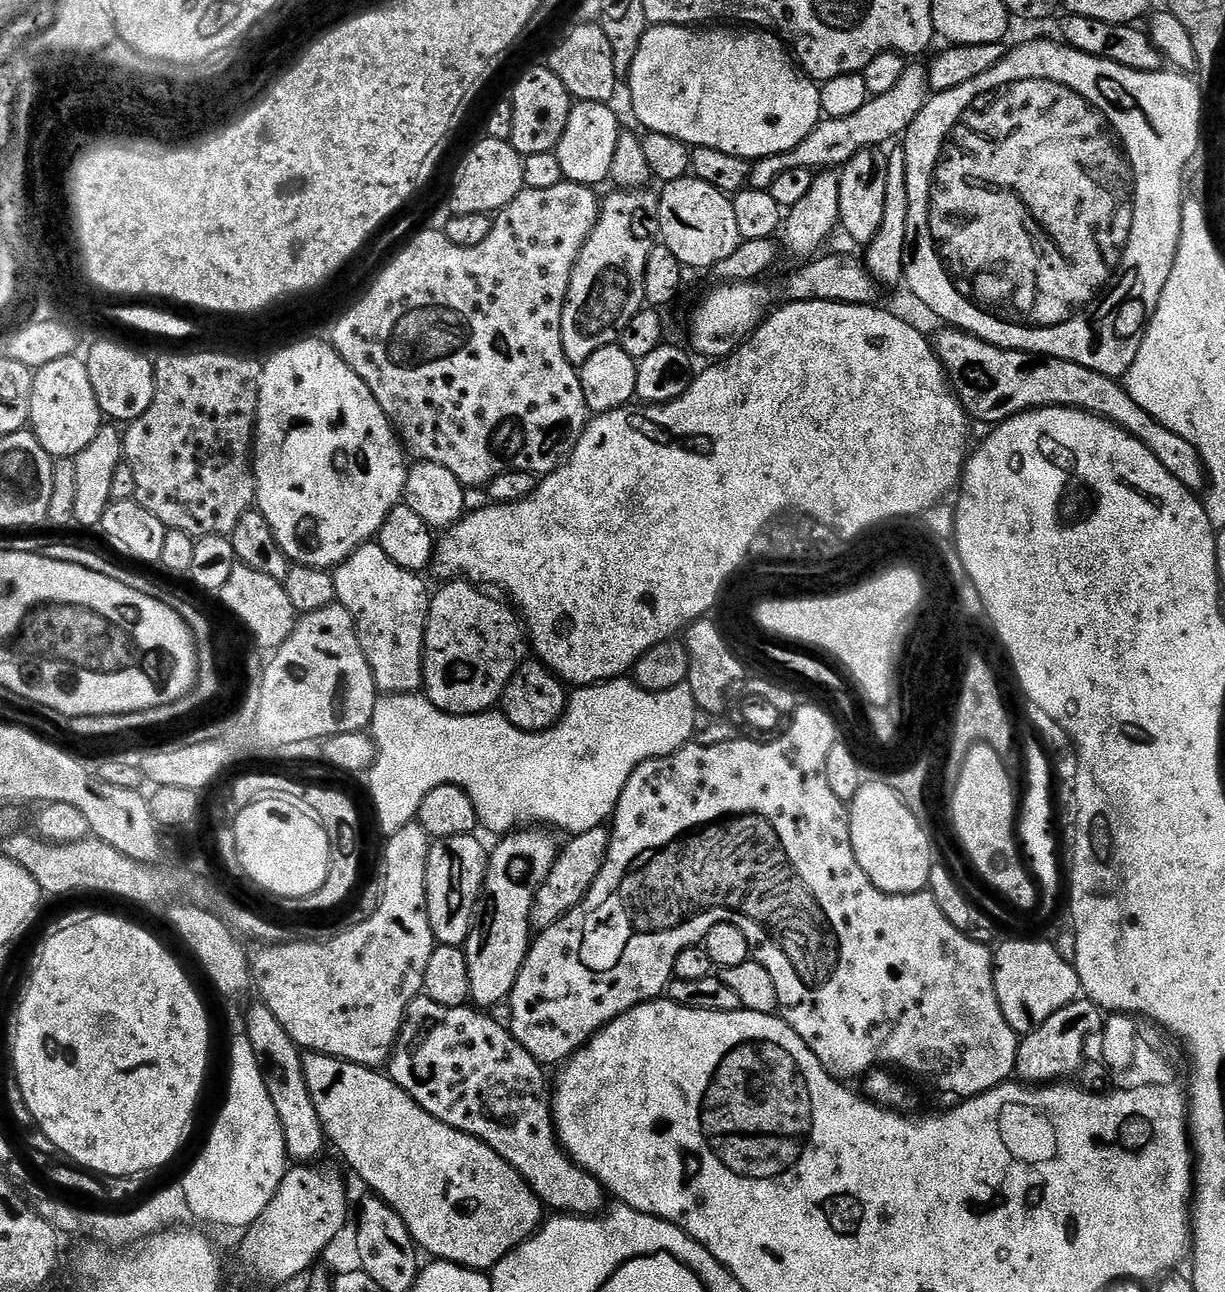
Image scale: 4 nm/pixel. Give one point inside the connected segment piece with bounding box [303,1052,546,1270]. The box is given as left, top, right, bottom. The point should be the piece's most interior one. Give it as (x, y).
(460, 1201)

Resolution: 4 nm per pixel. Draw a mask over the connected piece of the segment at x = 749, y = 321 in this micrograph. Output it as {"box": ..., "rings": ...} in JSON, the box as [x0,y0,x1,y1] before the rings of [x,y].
{"box":[690,282,773,360],"rings":[[[726,282],[717,285],[718,288],[706,295],[699,304],[690,322],[691,349],[708,357],[708,360],[725,359],[729,353],[735,352],[742,341],[764,323],[773,307],[772,292],[762,285],[760,282]]]}

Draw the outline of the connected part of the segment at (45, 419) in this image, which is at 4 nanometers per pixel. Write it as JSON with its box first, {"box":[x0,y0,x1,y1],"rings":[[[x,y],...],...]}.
{"box":[30,355,102,458],"rings":[[[79,355],[58,358],[46,366],[35,369],[30,394],[30,431],[38,438],[38,442],[53,458],[74,458],[87,444],[94,439],[94,434],[102,427],[102,413],[98,406],[98,398],[94,398],[94,386],[90,386],[90,374],[87,363]]]}

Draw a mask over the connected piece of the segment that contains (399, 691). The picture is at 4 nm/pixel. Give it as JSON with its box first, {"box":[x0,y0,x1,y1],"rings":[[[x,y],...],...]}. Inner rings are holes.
{"box":[332,542,430,696],"rings":[[[378,542],[364,544],[350,558],[346,558],[332,572],[336,603],[342,605],[352,616],[358,634],[358,642],[362,646],[362,654],[366,654],[366,662],[370,662],[370,670],[374,674],[377,693],[389,696],[416,694],[424,687],[424,631],[428,621],[428,602],[430,588],[424,585],[424,576],[402,570],[398,562],[386,555],[386,550]]]}

